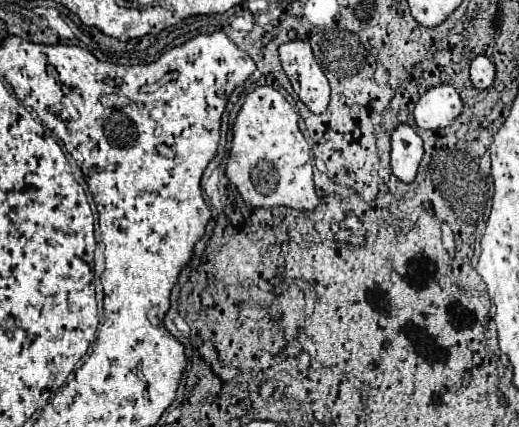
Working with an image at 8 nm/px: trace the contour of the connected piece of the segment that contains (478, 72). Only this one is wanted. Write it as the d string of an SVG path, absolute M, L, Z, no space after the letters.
M478 55L470 65L470 79L476 89L488 89L496 77L496 67L486 55Z

